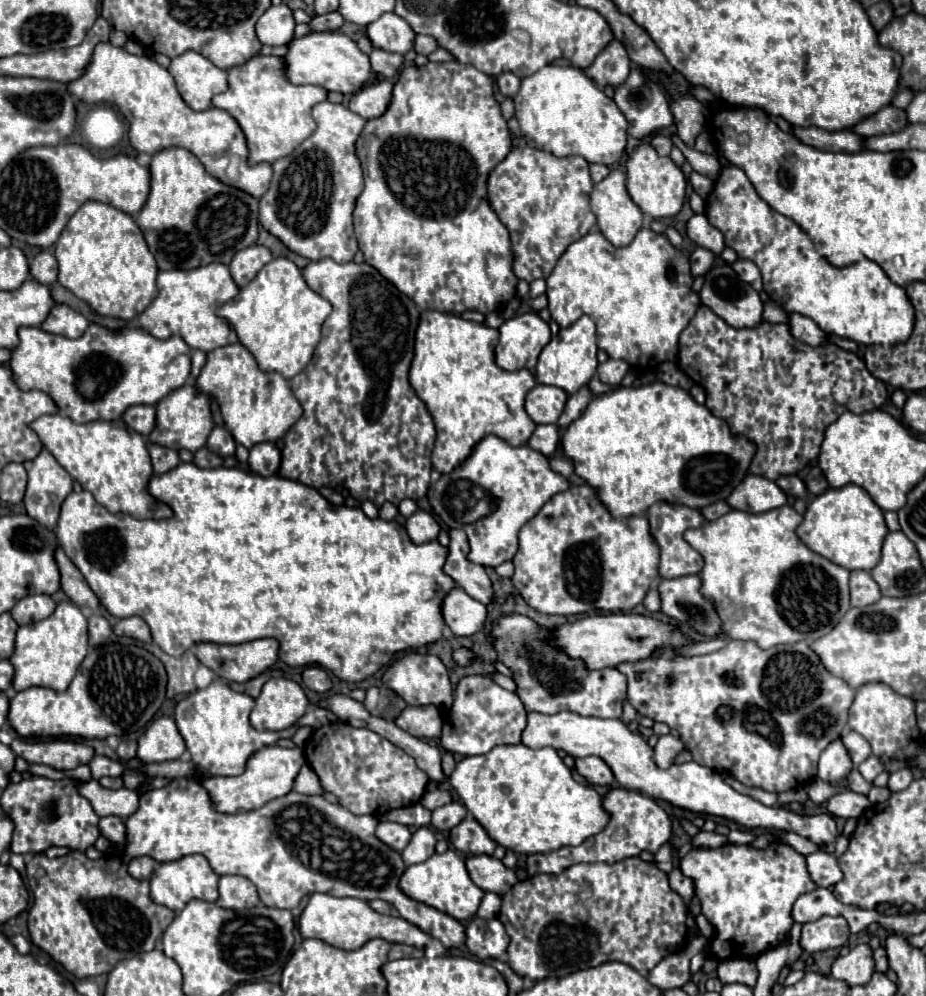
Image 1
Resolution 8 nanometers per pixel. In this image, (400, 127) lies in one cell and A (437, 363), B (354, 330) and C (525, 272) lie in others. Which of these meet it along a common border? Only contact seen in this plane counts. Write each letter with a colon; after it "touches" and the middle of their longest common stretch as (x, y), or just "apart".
A: touches (441, 311)
B: touches (393, 284)
C: touches (499, 218)

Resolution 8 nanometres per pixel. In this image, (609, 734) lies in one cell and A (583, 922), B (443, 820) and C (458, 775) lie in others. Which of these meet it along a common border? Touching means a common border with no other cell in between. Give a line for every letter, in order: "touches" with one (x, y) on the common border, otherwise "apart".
A: apart
B: apart
C: touches (539, 747)

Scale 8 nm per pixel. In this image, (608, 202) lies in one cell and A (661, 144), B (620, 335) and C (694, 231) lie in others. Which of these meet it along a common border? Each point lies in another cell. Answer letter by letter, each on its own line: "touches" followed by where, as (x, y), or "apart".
A: apart
B: touches (612, 243)
C: apart

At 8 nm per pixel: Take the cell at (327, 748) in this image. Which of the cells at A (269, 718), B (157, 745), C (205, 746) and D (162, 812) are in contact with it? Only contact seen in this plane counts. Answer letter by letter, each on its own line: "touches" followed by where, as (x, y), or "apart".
A: apart
B: apart
C: touches (326, 725)
D: touches (356, 813)

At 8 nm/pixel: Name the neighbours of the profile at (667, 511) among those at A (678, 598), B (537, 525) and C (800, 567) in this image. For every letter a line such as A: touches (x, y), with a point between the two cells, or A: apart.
A: touches (679, 576)
B: touches (655, 543)
C: touches (693, 547)

